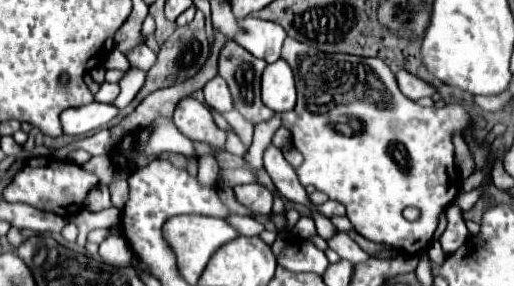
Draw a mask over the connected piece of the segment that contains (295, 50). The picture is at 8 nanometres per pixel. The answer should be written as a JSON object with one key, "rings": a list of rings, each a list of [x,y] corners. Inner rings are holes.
{"rings":[[[286,37],[284,45],[282,45],[282,59],[286,59],[286,63],[290,65],[292,73],[294,73],[294,81],[296,81],[296,91],[298,91],[298,101],[296,101],[296,107],[290,111],[290,113],[282,113],[282,125],[292,133],[292,145],[304,155],[304,163],[296,169],[298,173],[298,179],[300,183],[306,187],[306,185],[314,185],[318,191],[326,193],[330,199],[334,201],[340,201],[346,211],[348,211],[348,219],[354,223],[356,227],[356,233],[362,235],[364,239],[368,241],[374,241],[374,243],[386,243],[386,245],[394,245],[394,247],[400,247],[404,249],[406,253],[410,255],[418,255],[422,251],[428,249],[428,243],[432,241],[432,235],[436,231],[436,225],[438,225],[438,219],[440,215],[444,213],[444,209],[456,199],[458,191],[460,191],[460,179],[458,179],[458,173],[456,173],[456,167],[454,167],[454,143],[452,143],[452,135],[454,133],[464,133],[464,130],[473,123],[466,107],[460,105],[460,103],[450,103],[450,105],[444,105],[444,107],[420,107],[416,101],[410,101],[406,95],[402,95],[402,91],[398,89],[398,83],[396,83],[396,75],[388,69],[388,65],[382,61],[382,59],[366,59],[366,57],[356,57],[356,55],[344,55],[344,53],[322,53],[306,43],[298,43],[296,39],[292,37]],[[336,101],[350,101],[350,103],[344,103],[344,105],[336,105]],[[404,207],[418,207],[420,209],[420,217],[418,221],[406,221],[402,217],[402,209]]]}

